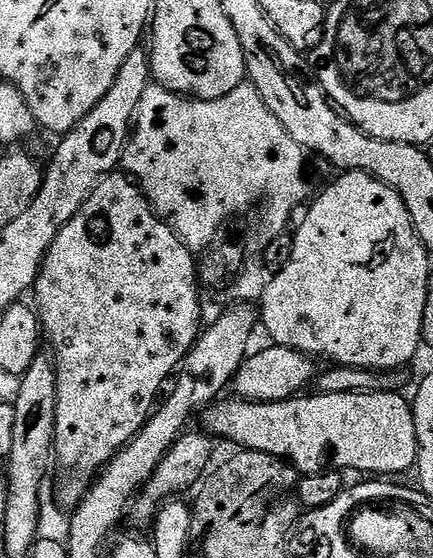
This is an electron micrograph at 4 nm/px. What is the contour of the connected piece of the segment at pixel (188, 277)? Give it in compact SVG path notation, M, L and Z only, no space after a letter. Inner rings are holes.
M120 171L110 173L104 180L98 182L96 190L88 196L86 203L82 203L78 215L74 215L74 219L70 219L70 223L66 223L62 227L62 231L58 231L54 243L49 247L40 273L36 276L34 286L36 305L34 304L34 309L39 316L43 336L46 338L47 344L48 341L52 344L53 351L51 350L51 352L54 354L56 367L54 457L58 465L65 469L65 478L60 483L61 487L64 488L64 493L58 494L56 501L62 508L68 509L67 511L75 510L84 490L89 488L90 482L101 472L102 467L107 465L124 446L129 445L135 439L140 428L147 423L158 398L161 396L160 388L163 387L164 381L160 376L171 378L181 368L185 355L192 350L192 344L195 343L202 329L202 324L200 325L202 281L198 273L196 277L196 261L197 258L180 242L176 232L158 216L152 204L148 202L147 197L140 190L139 184Z

